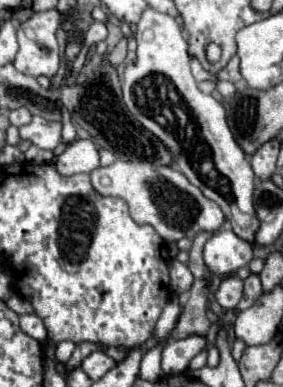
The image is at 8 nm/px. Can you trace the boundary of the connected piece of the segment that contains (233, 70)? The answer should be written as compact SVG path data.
M235 55L229 63L227 63L227 67L225 69L221 69L219 73L215 73L215 77L221 81L221 79L225 79L225 81L239 81L241 77L239 77L239 57Z

